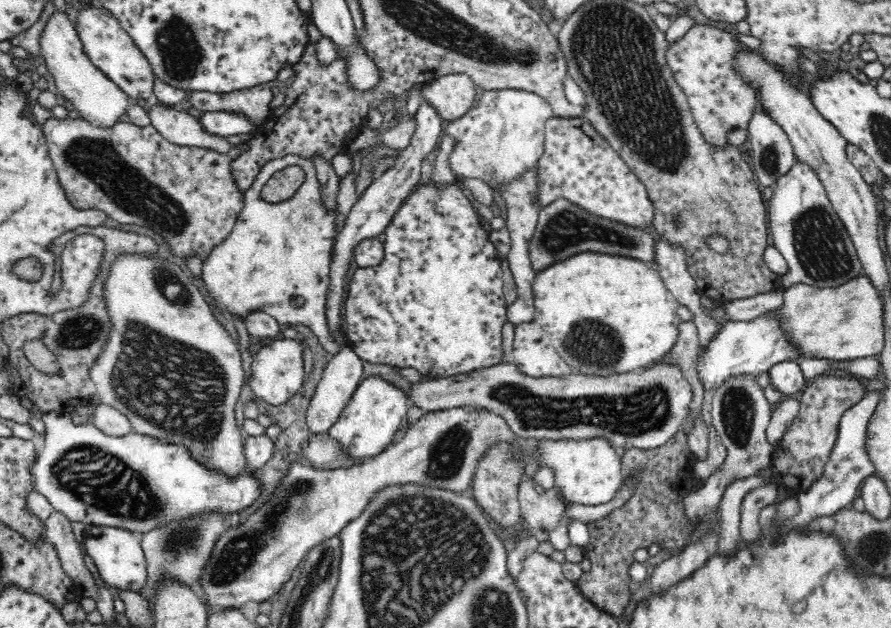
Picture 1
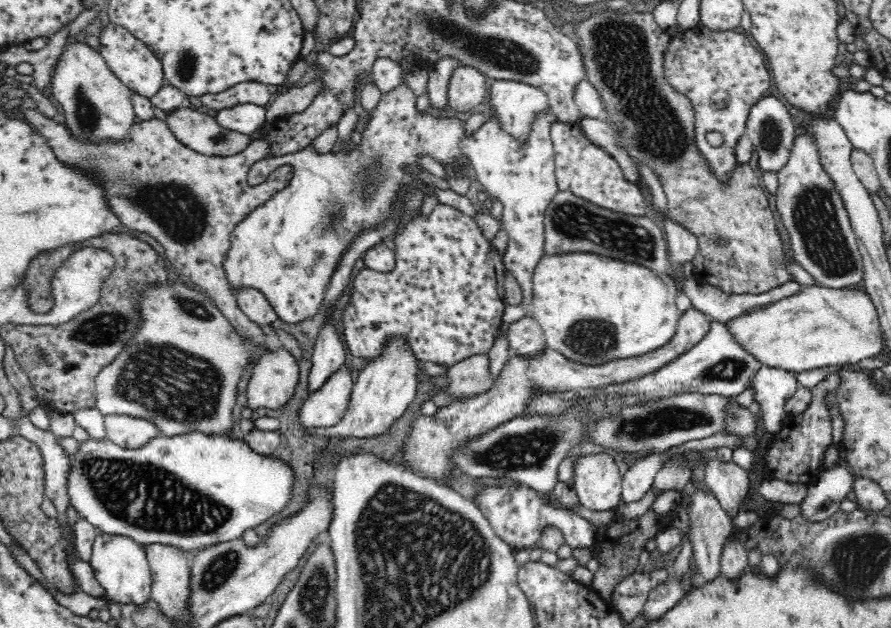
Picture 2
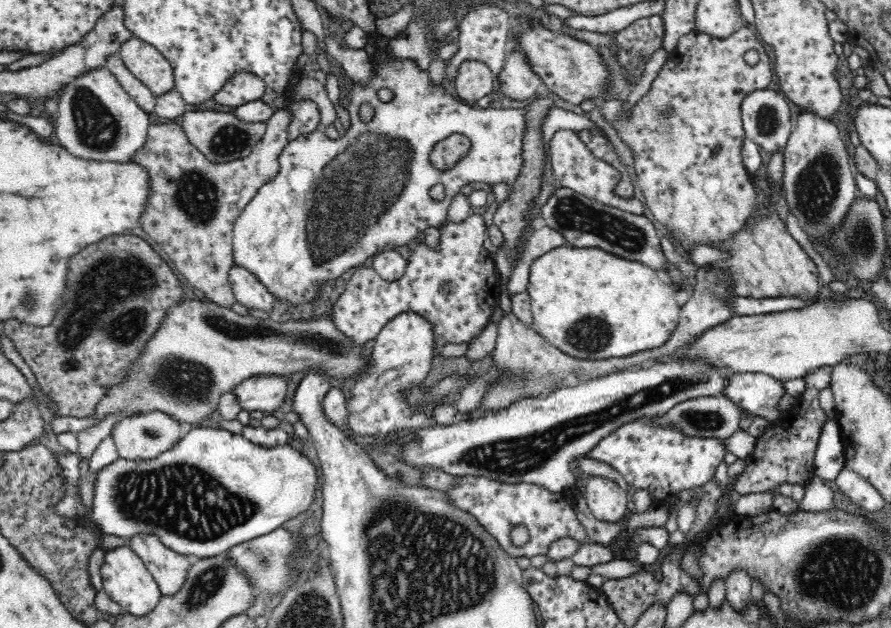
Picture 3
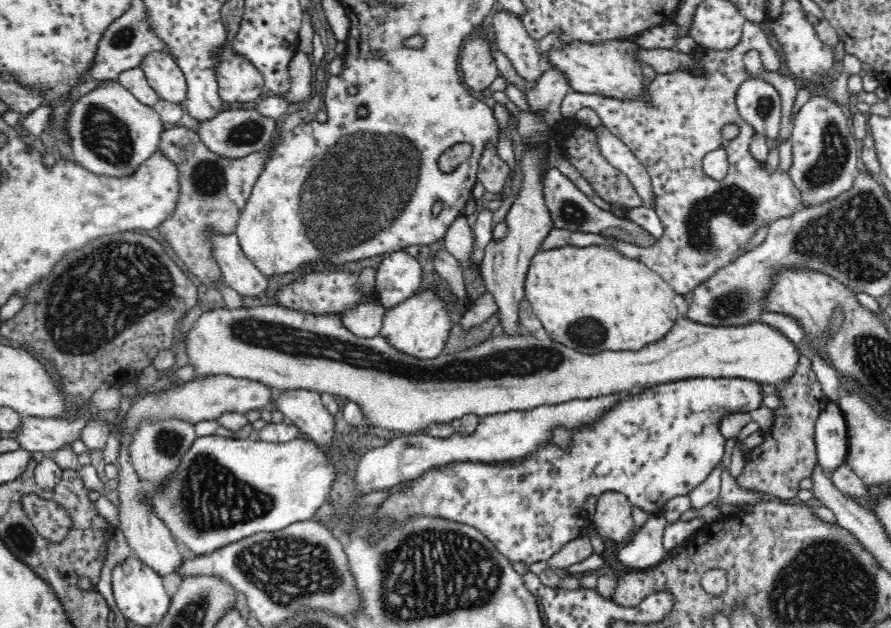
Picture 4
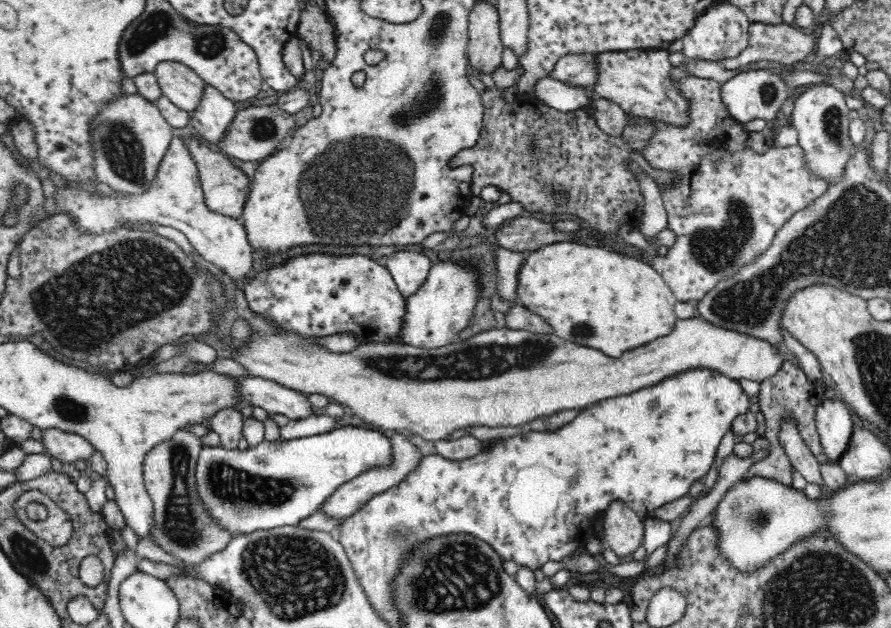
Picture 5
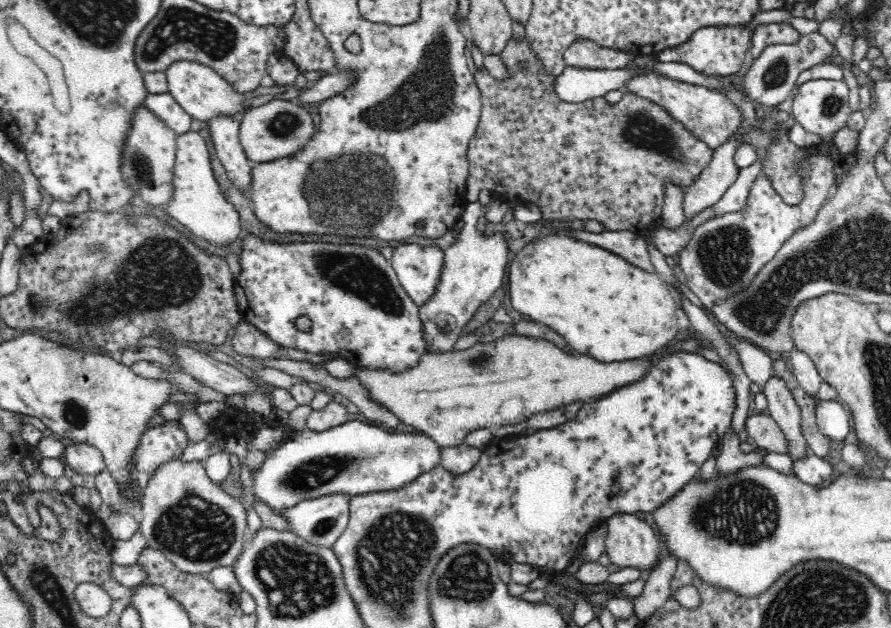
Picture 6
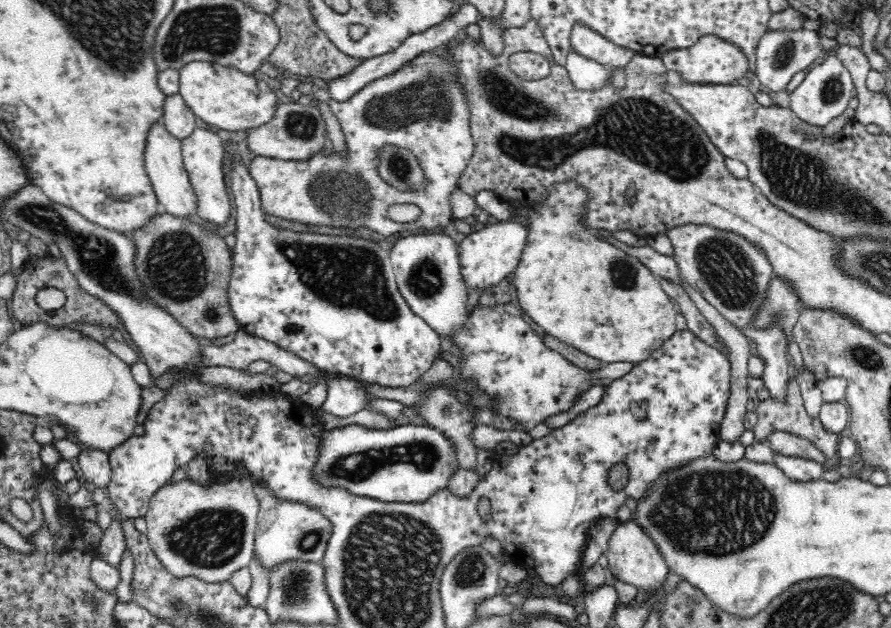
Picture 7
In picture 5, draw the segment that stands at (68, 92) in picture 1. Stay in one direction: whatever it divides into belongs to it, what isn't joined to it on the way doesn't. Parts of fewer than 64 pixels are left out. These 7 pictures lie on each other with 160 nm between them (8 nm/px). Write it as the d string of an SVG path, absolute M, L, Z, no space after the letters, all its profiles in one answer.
M137 93L116 96L102 104L102 108L88 122L90 149L94 175L117 192L142 194L150 188L162 156L174 138L172 127L166 122L154 102Z

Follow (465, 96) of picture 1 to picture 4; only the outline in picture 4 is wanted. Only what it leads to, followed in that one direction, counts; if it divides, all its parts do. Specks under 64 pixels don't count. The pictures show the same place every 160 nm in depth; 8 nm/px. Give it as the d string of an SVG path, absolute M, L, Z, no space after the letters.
M472 36L464 44L459 56L459 71L462 82L472 92L486 90L495 78L501 76L484 36Z

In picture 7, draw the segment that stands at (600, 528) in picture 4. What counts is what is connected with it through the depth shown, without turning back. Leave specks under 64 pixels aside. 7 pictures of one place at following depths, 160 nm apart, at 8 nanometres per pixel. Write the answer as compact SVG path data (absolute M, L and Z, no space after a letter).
M630 519L626 522L621 522L614 528L614 532L608 538L608 550L605 553L607 556L608 566L612 570L613 575L622 582L633 584L646 592L656 592L660 590L662 582L668 576L669 566L659 551L658 545L650 538L649 534Z

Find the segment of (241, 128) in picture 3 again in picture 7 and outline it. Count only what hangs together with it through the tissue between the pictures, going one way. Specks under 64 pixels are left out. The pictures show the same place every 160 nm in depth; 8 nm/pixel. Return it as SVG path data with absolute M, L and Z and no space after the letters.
M297 101L276 104L272 120L246 130L246 146L249 152L254 152L256 156L291 161L306 160L314 152L320 152L324 148L324 140L326 140L326 122L318 107Z

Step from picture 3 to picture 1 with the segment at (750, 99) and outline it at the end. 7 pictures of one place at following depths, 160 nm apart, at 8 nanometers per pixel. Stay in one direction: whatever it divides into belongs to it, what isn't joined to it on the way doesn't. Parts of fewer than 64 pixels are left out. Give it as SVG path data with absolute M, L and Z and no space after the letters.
M756 110L752 115L746 131L752 148L755 178L761 188L774 188L778 178L788 174L797 162L788 135L762 110Z

